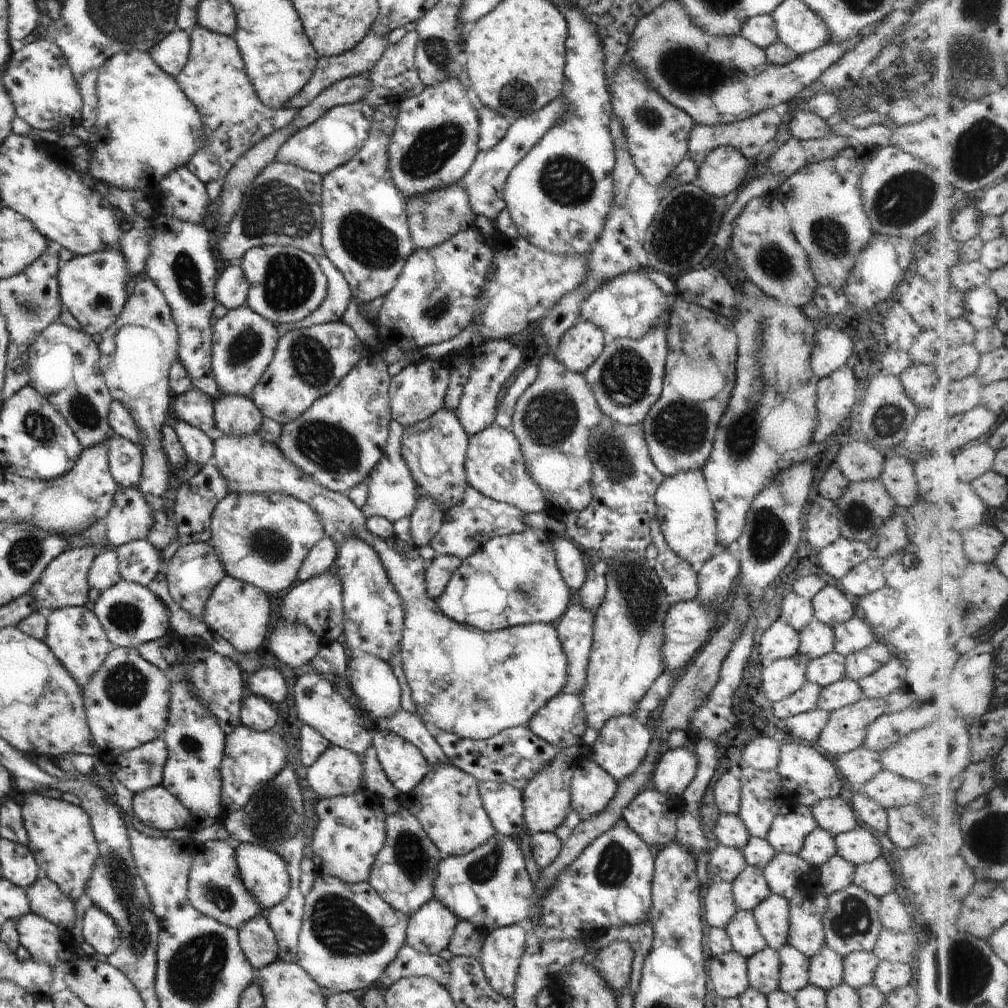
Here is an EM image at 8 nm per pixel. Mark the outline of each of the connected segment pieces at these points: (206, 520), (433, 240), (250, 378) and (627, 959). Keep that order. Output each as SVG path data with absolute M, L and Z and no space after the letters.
M211 460L200 471L178 486L173 518L176 523L176 536L181 545L191 543L208 543L210 540L210 518L216 504L228 495L228 482L220 476L220 472Z
M454 182L454 184L448 184L444 188L436 188L432 192L408 198L406 212L412 242L420 249L435 248L448 242L458 232L477 229L476 214L472 212L468 192L460 186L460 182Z
M246 305L228 310L220 320L214 319L211 347L212 374L221 394L250 396L272 362L279 338L277 325L252 312Z
M614 940L610 946L602 948L596 954L594 968L596 972L600 972L600 976L604 976L604 982L608 982L608 986L616 992L616 999L631 981L633 958L632 946L626 940Z

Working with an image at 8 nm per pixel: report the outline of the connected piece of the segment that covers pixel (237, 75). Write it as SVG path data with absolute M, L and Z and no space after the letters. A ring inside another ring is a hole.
M196 27L188 34L191 43L189 58L175 80L202 118L202 146L188 160L187 168L206 186L212 181L223 182L234 164L250 148L276 130L290 125L298 110L272 110L262 104L248 80L242 56L232 38Z

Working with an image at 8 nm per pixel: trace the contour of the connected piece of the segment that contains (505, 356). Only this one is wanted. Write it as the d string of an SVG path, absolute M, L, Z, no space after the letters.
M490 339L483 341L478 347L469 348L472 352L472 372L468 376L458 409L455 411L469 437L476 436L488 426L495 424L495 416L499 408L498 394L502 390L502 385L522 364L520 350L510 342L512 339Z

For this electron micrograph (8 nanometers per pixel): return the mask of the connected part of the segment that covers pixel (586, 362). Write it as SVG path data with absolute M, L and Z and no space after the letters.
M580 319L560 338L558 348L552 353L553 359L566 370L583 374L604 349L604 336L592 322Z

